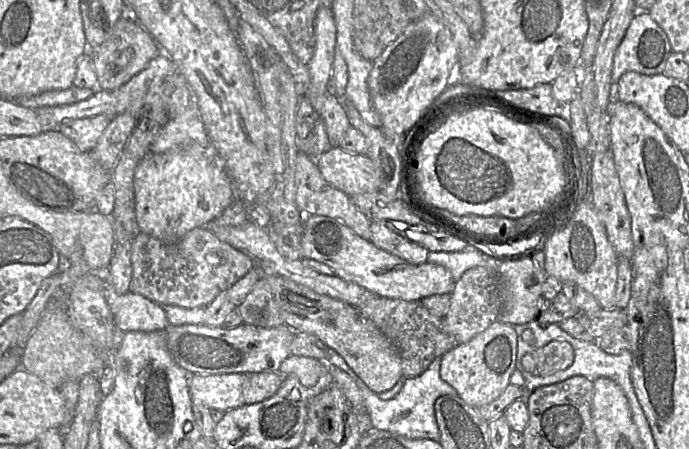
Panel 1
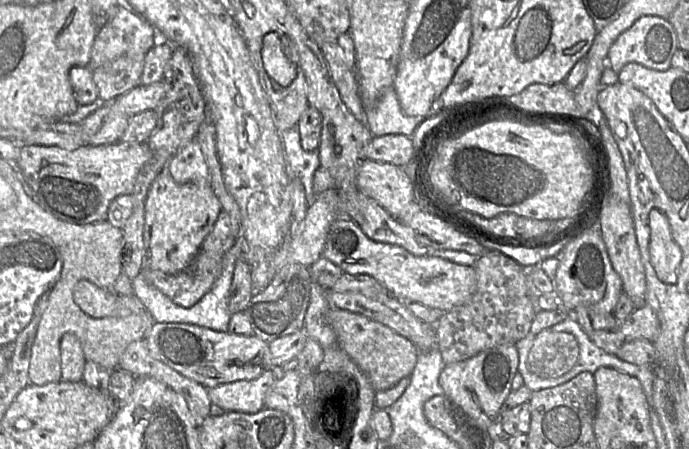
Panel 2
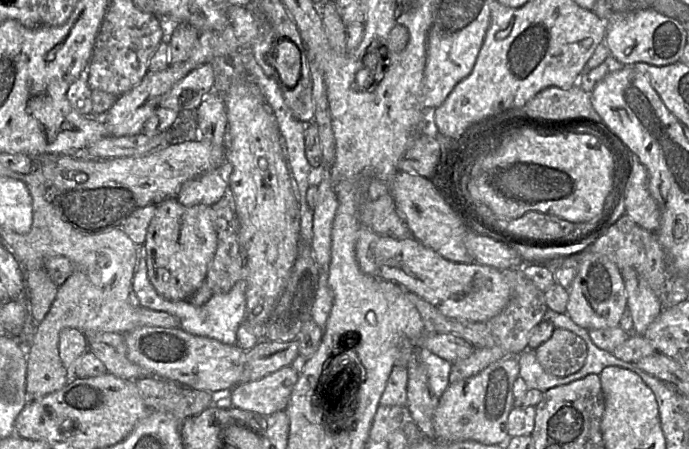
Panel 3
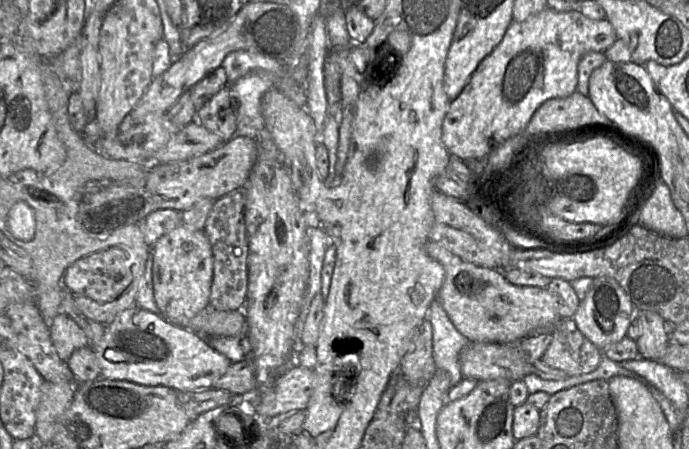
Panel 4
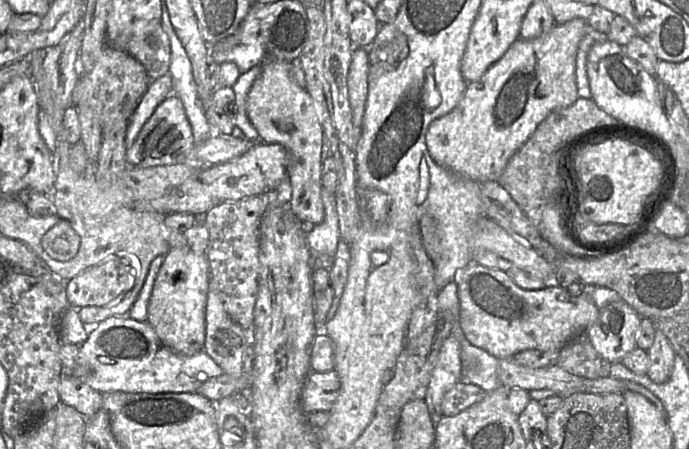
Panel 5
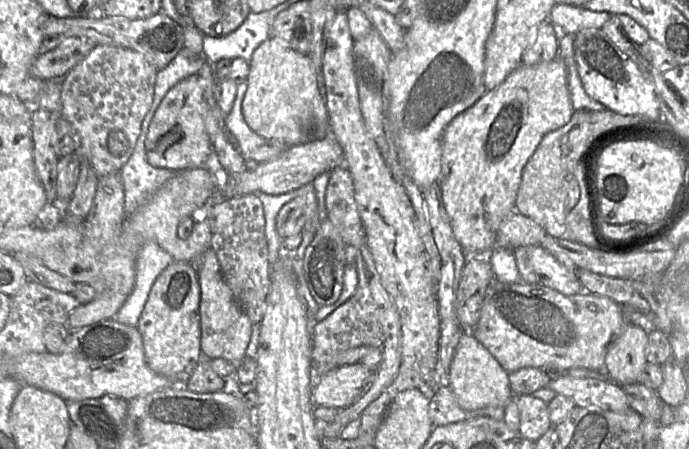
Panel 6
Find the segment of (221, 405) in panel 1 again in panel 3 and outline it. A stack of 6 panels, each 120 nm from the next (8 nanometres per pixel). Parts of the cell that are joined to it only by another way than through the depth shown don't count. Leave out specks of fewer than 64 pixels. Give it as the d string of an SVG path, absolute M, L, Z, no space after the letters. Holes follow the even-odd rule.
M286 366L259 380L238 383L230 390L230 404L263 416L283 411L298 378L299 372Z

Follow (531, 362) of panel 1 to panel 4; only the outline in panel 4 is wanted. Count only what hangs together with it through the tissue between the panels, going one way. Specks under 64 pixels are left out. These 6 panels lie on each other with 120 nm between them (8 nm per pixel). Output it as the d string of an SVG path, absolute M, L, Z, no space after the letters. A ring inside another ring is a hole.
M563 318L555 325L551 343L541 360L547 366L573 376L594 371L602 355L602 351L581 333L572 318Z

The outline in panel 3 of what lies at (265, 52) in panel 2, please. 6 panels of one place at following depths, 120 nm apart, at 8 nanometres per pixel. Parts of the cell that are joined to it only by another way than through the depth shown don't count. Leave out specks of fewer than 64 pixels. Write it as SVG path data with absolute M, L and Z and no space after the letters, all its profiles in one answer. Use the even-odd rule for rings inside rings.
M280 39L273 50L268 52L267 61L274 66L282 85L293 88L301 74L300 52L297 46L288 39Z

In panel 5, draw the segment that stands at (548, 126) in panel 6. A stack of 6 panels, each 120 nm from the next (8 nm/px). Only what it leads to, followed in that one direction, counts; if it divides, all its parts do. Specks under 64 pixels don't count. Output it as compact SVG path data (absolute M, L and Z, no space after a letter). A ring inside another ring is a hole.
M575 18L563 24L555 24L553 28L536 39L524 40L518 38L508 48L505 54L494 63L484 75L476 82L469 82L465 94L459 104L445 116L433 121L426 134L426 144L431 157L442 167L467 179L476 182L498 181L505 170L510 158L532 136L539 124L554 110L569 107L579 98L576 84L576 57L581 39L595 31L589 26L587 20Z

